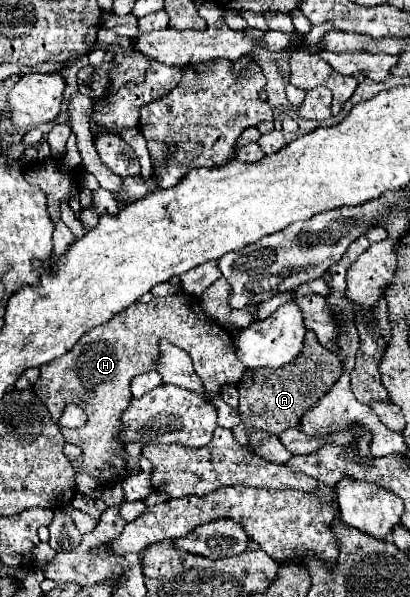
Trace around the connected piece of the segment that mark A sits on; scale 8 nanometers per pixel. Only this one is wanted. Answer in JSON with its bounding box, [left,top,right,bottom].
[232,332,342,446]

